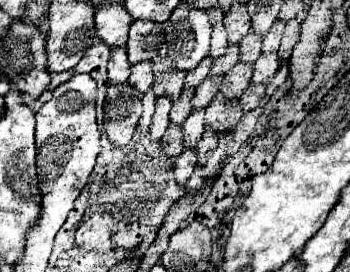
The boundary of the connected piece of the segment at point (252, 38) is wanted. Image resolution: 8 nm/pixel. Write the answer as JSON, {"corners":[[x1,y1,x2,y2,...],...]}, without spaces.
{"corners":[[248,32,240,40,240,60,242,62,256,62,256,58,262,54,262,36,256,32]]}

